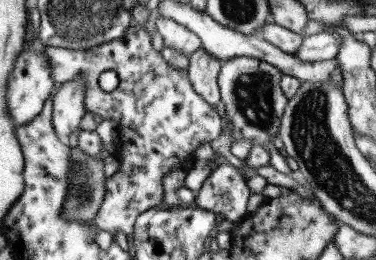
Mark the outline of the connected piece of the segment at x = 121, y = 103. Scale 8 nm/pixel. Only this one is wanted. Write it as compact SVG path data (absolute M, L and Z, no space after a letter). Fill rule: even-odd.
M133 23L121 38L87 49L40 46L41 51L48 55L57 88L65 82L85 78L88 81L86 89L88 111L96 113L103 119L114 119L120 126L121 146L118 150L120 166L116 173L106 179L105 201L98 217L94 219L94 223L98 229L108 231L115 237L119 231L133 236L138 217L153 208L158 208L163 201L165 175L171 173L171 169L178 167L179 163L187 161L189 155L195 151L195 147L199 147L199 144L203 144L203 142L210 144L213 139L219 137L221 119L215 111L215 106L207 103L194 90L186 70L171 65L163 57L161 51L153 49L151 34L144 26ZM107 69L114 70L119 77L118 86L111 92L103 91L99 85L99 77Z

